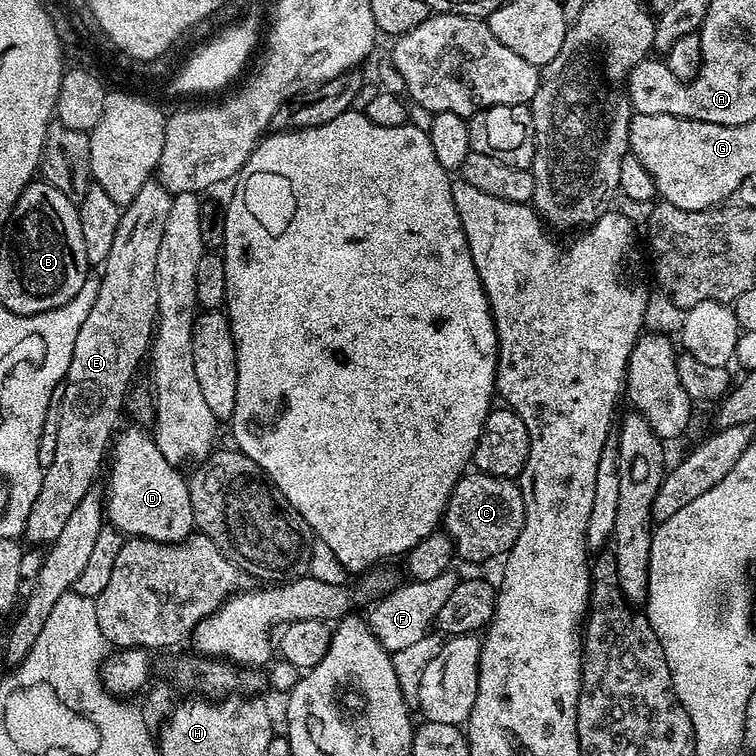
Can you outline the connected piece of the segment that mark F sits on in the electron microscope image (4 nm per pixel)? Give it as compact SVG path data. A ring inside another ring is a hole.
M452 570L446 571L438 578L430 578L430 582L412 580L408 584L401 583L375 605L377 608L372 613L367 613L366 619L372 635L386 653L394 654L398 650L406 650L406 646L418 642L418 638L429 635L438 610L442 610L446 598L454 594L458 583L458 576L454 573Z

